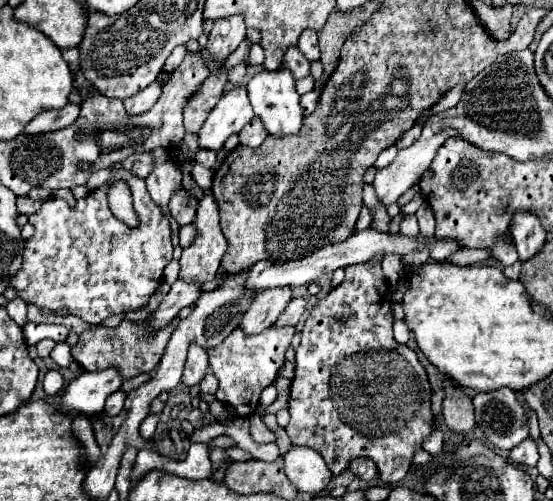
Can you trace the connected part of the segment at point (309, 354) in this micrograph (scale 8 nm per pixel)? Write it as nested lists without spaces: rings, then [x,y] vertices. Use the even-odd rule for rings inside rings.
[[[380,258],[376,260],[370,260],[370,262],[362,262],[362,264],[352,264],[346,268],[346,276],[344,276],[344,282],[338,284],[336,288],[332,288],[326,296],[318,298],[316,300],[316,306],[310,310],[306,322],[304,322],[304,328],[302,328],[302,344],[296,348],[296,372],[294,372],[294,378],[292,378],[292,386],[290,386],[290,422],[286,426],[286,432],[292,440],[292,444],[298,444],[298,446],[308,446],[312,450],[316,450],[324,462],[328,464],[330,472],[332,474],[340,474],[348,462],[352,458],[358,458],[358,456],[364,456],[364,458],[370,458],[374,460],[374,464],[378,466],[380,470],[380,480],[384,484],[396,484],[400,482],[406,474],[408,474],[408,468],[412,466],[412,458],[418,450],[422,450],[422,442],[436,430],[434,426],[434,414],[432,414],[432,388],[430,388],[430,382],[426,378],[426,372],[416,356],[414,350],[410,350],[408,346],[404,344],[398,344],[394,340],[394,334],[392,334],[392,308],[390,308],[390,298],[388,298],[388,284],[386,284],[386,278],[380,270]]]

